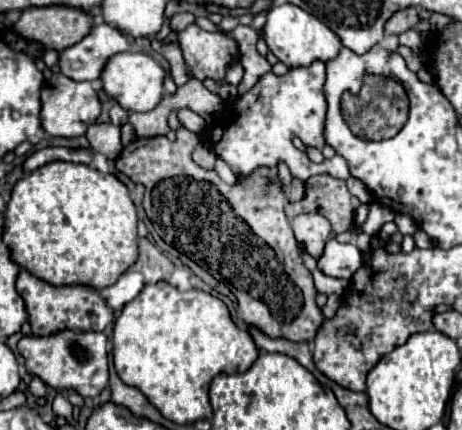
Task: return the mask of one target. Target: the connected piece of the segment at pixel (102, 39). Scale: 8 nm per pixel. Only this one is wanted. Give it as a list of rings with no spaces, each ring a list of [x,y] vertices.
[[[97,18],[90,35],[60,53],[60,71],[74,81],[96,81],[108,59],[128,49],[132,49],[130,39]]]

